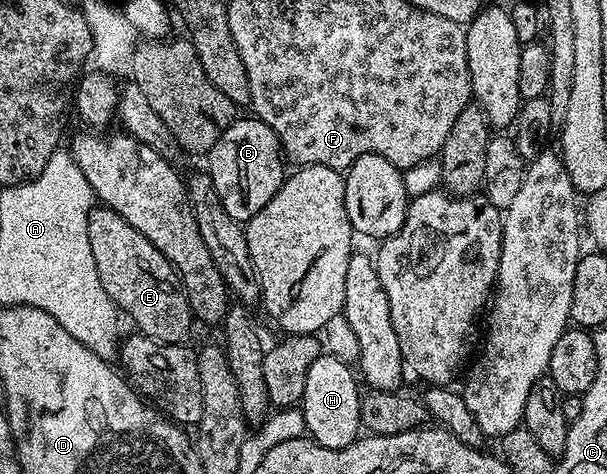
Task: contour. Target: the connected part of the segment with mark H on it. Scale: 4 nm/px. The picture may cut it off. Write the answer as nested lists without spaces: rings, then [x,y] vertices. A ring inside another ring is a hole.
[[[321,353],[314,361],[314,365],[310,365],[310,373],[306,373],[302,410],[305,432],[315,443],[326,449],[346,449],[361,438],[362,390],[360,391],[359,386],[361,387],[361,384],[358,382],[357,372],[349,364],[338,361],[338,357]]]

